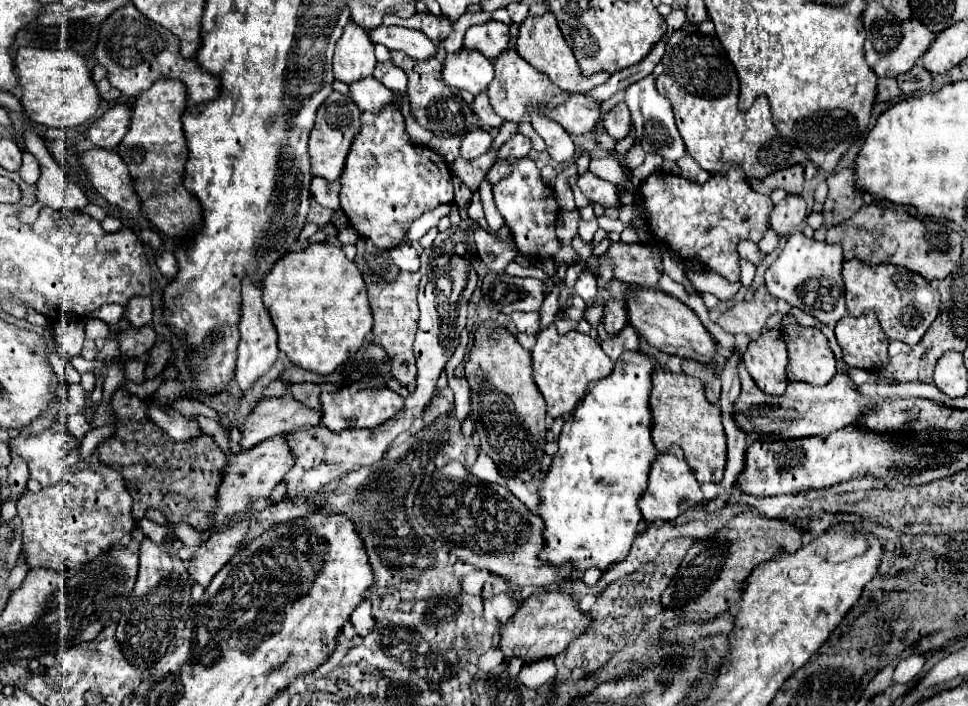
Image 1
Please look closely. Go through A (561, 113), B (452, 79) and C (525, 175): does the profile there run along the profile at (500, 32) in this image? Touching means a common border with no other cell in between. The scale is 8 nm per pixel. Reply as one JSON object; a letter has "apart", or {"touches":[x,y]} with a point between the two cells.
{"A":"apart","B":{"touches":[478,51]},"C":"apart"}

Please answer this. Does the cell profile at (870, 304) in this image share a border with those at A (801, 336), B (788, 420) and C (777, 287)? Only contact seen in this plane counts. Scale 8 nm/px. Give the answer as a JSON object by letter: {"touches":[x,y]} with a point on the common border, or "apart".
{"A":"apart","B":"apart","C":{"touches":[843,289]}}

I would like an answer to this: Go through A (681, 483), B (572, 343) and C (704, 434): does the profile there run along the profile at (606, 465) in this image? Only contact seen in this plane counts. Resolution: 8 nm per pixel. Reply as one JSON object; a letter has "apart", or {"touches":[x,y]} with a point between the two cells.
{"A":{"touches":[645,487]},"B":{"touches":[590,383]},"C":{"touches":[651,411]}}

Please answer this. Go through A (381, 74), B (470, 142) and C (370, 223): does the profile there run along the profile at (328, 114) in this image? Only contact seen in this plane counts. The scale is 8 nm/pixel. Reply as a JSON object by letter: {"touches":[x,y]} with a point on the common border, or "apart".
{"A":"apart","B":"apart","C":{"touches":[349,145]}}

